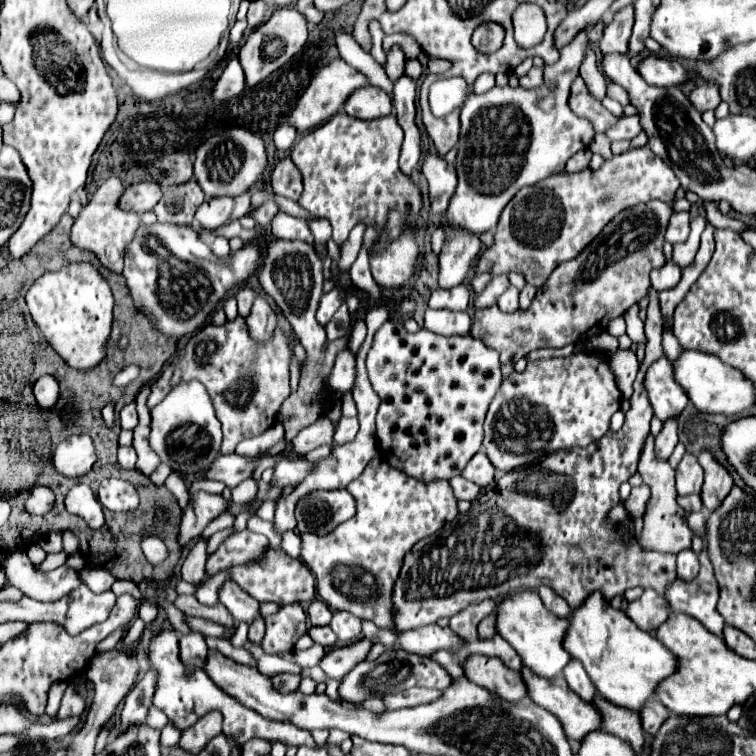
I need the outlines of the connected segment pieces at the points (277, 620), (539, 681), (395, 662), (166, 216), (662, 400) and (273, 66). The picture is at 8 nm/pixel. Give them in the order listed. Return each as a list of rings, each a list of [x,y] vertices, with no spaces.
[[[298,602],[282,606],[274,616],[266,616],[266,636],[262,648],[268,654],[278,654],[282,650],[292,650],[296,640],[306,634],[306,614]]]
[[[526,666],[522,668],[522,676],[524,676],[524,682],[528,684],[530,698],[532,698],[536,704],[540,704],[542,708],[548,708],[548,712],[552,712],[552,714],[564,724],[564,732],[566,732],[568,740],[572,740],[572,742],[582,742],[584,736],[588,736],[590,732],[602,730],[600,710],[598,710],[592,702],[586,702],[586,700],[582,700],[580,696],[576,696],[576,692],[572,692],[572,690],[568,688],[564,676],[556,676],[556,678],[552,678],[552,680],[548,680],[548,678],[536,676],[534,672],[528,672]]]
[[[390,650],[384,652],[382,656],[378,656],[376,660],[364,660],[360,664],[356,664],[348,676],[344,676],[344,680],[338,686],[338,696],[340,700],[348,700],[348,702],[364,702],[366,698],[372,696],[386,696],[386,694],[396,694],[402,690],[408,690],[412,686],[424,686],[424,688],[436,688],[440,692],[444,692],[448,686],[452,684],[452,676],[434,660],[430,658],[422,658],[418,654],[410,654],[404,650]]]
[[[188,180],[180,186],[168,186],[164,190],[162,200],[154,206],[158,222],[172,224],[192,224],[196,208],[204,202],[204,192],[196,184],[196,180]]]
[[[666,356],[648,368],[646,388],[654,408],[654,416],[662,422],[680,416],[686,404],[690,402],[684,388],[676,382],[674,366]]]
[[[280,8],[276,10],[270,20],[264,24],[256,26],[244,46],[238,50],[238,60],[244,68],[244,78],[246,86],[256,86],[260,84],[266,76],[270,76],[274,70],[278,70],[282,64],[286,64],[296,52],[302,50],[302,46],[308,40],[308,28],[306,28],[306,18],[292,10],[292,8]]]

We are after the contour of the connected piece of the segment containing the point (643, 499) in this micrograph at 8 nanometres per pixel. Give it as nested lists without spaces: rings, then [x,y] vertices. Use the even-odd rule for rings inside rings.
[[[642,484],[642,486],[638,486],[638,488],[632,488],[628,500],[624,500],[624,508],[626,508],[628,516],[634,520],[634,518],[644,516],[646,502],[648,502],[648,486]]]

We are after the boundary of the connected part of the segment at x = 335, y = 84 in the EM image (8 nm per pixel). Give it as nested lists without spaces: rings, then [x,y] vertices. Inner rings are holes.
[[[336,58],[332,60],[330,64],[326,64],[324,68],[320,68],[320,72],[316,74],[316,78],[310,82],[310,86],[306,88],[306,92],[298,98],[294,110],[290,112],[288,116],[288,124],[292,128],[296,128],[298,134],[302,132],[308,132],[308,130],[314,130],[318,128],[320,124],[326,124],[340,108],[342,104],[346,102],[346,98],[356,90],[360,88],[362,84],[366,84],[366,76],[360,74],[358,70],[354,70],[352,66],[348,66],[342,58]]]

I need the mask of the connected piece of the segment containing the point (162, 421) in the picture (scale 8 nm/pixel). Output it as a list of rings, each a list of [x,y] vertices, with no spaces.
[[[192,380],[178,384],[158,406],[150,410],[150,414],[152,414],[150,446],[162,458],[162,462],[170,464],[180,472],[196,474],[204,472],[204,468],[208,468],[220,456],[222,444],[220,422],[214,414],[212,402],[208,400],[208,392],[200,382]]]

